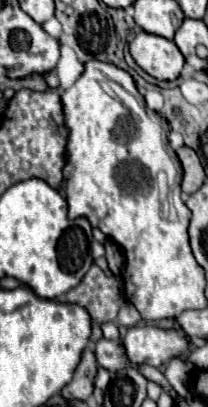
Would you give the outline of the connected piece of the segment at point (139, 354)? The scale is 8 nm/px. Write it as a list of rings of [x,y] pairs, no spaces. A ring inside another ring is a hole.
[[[150,325],[130,327],[120,343],[124,347],[128,363],[134,367],[140,367],[144,363],[160,367],[188,347],[188,339],[182,331],[164,331]]]

